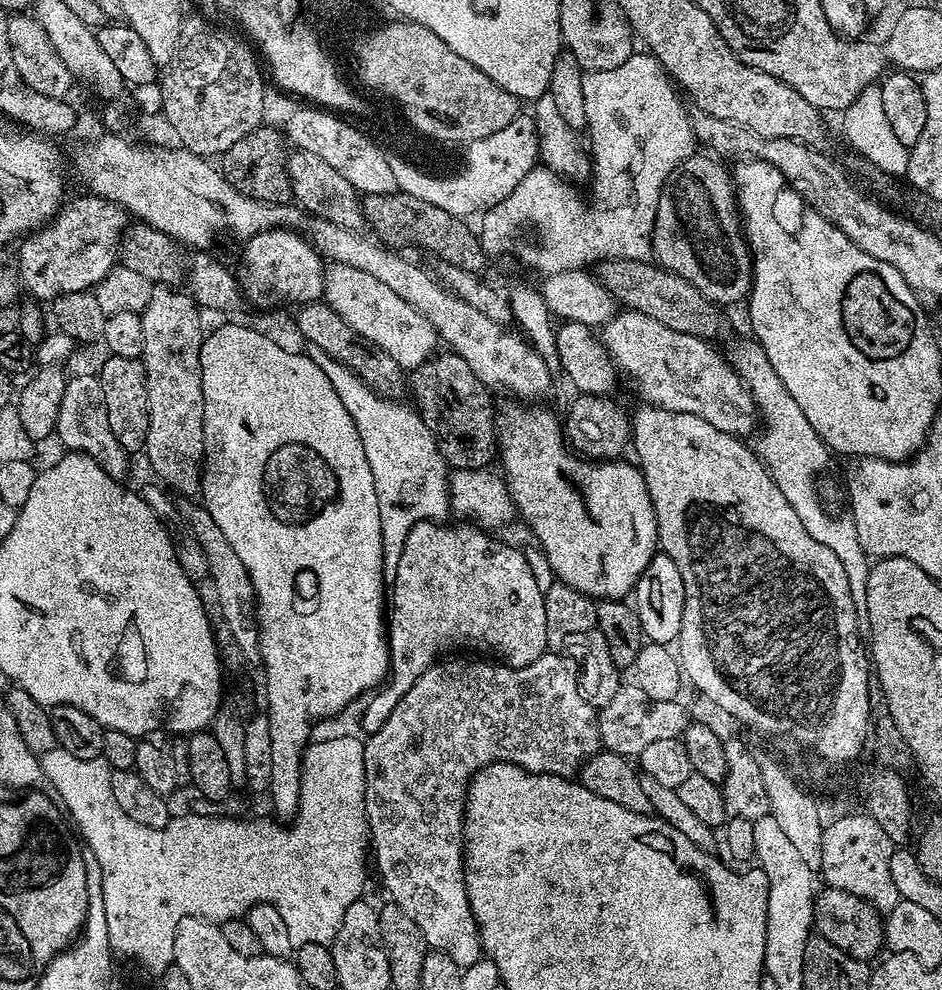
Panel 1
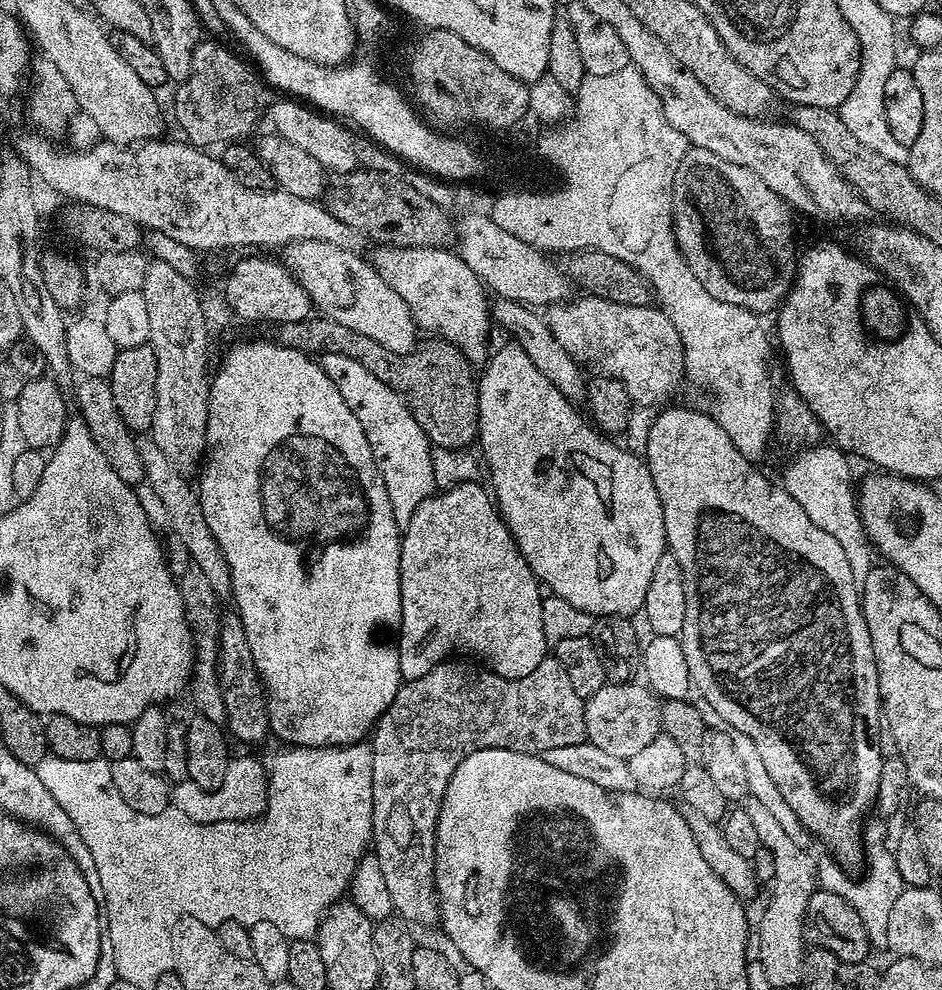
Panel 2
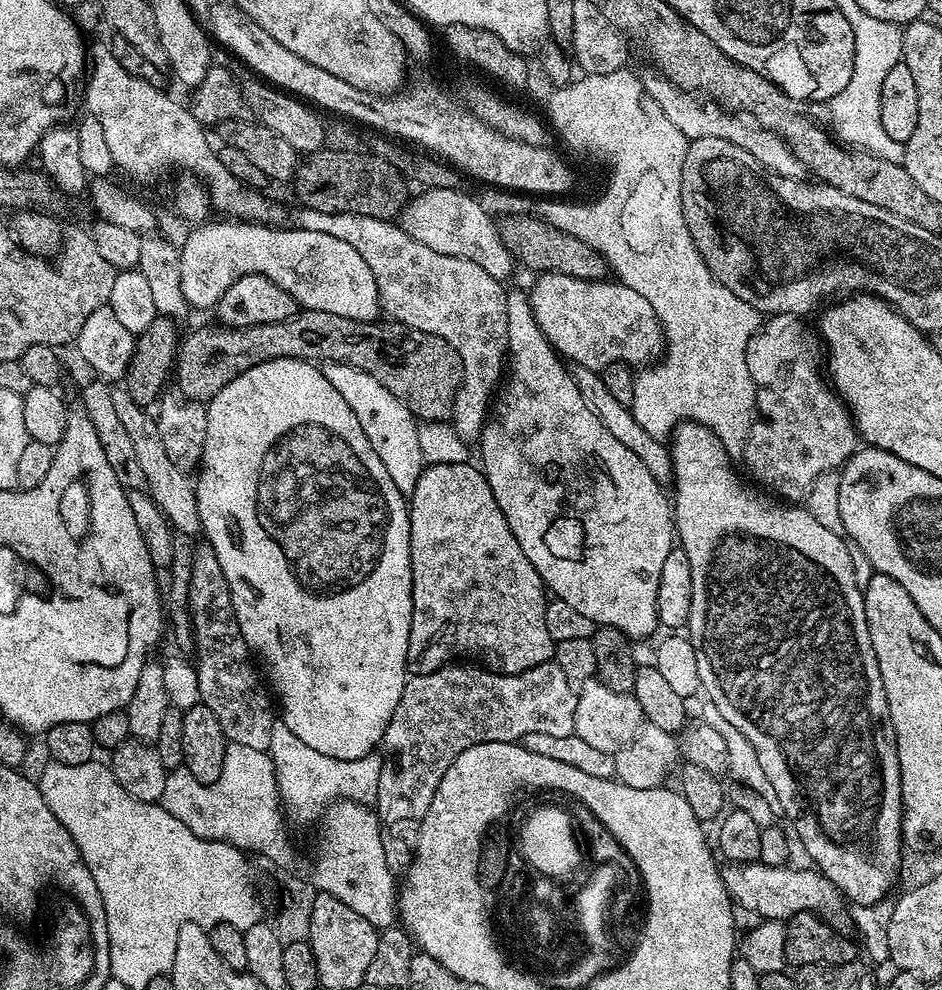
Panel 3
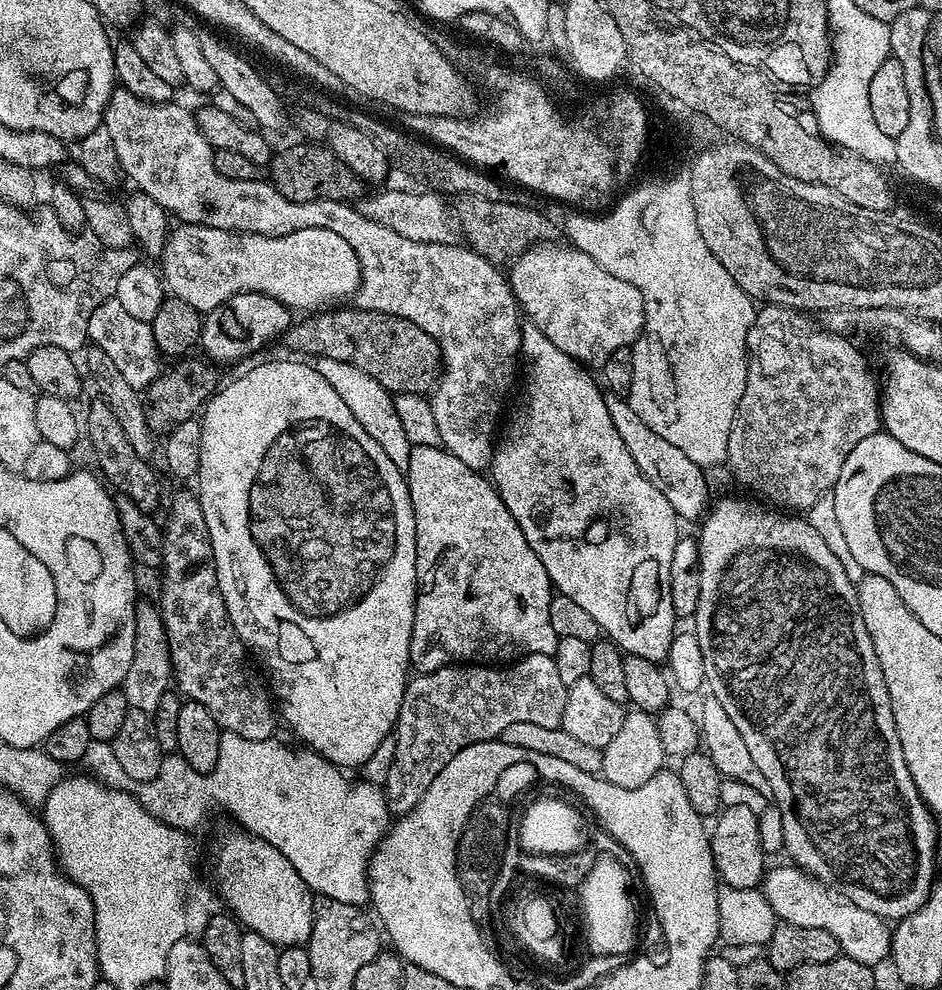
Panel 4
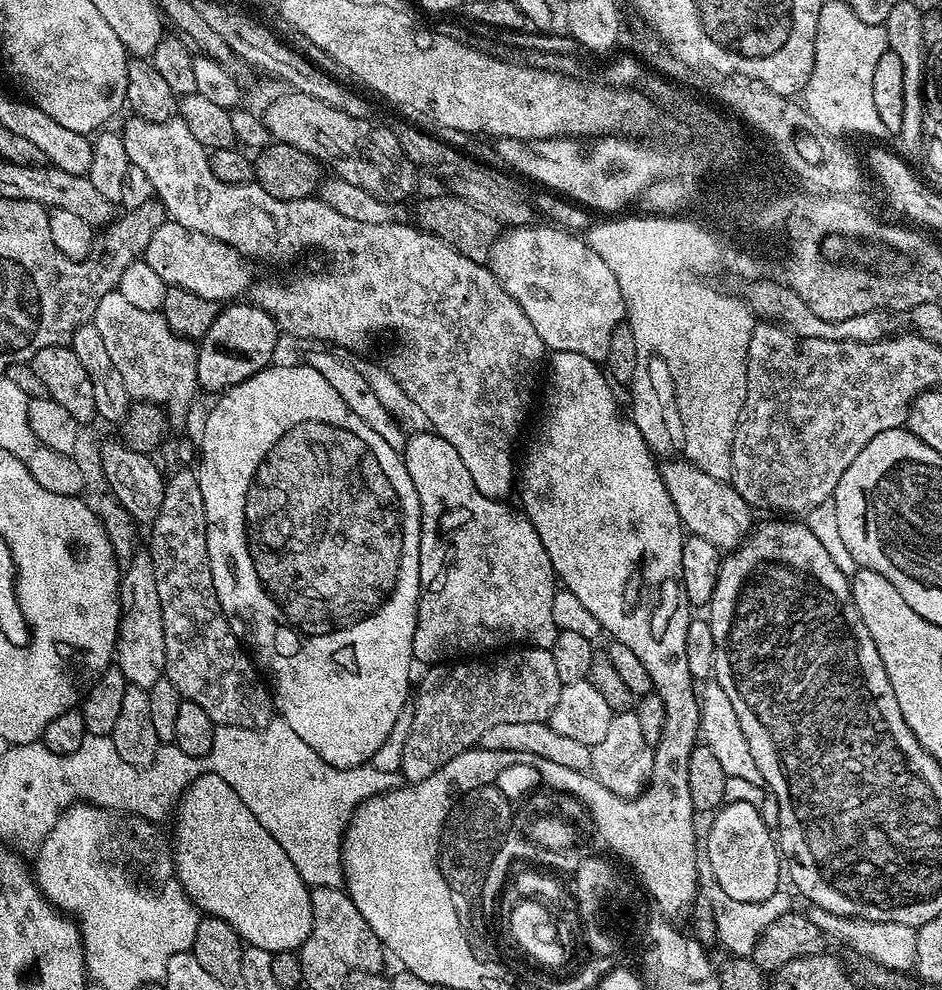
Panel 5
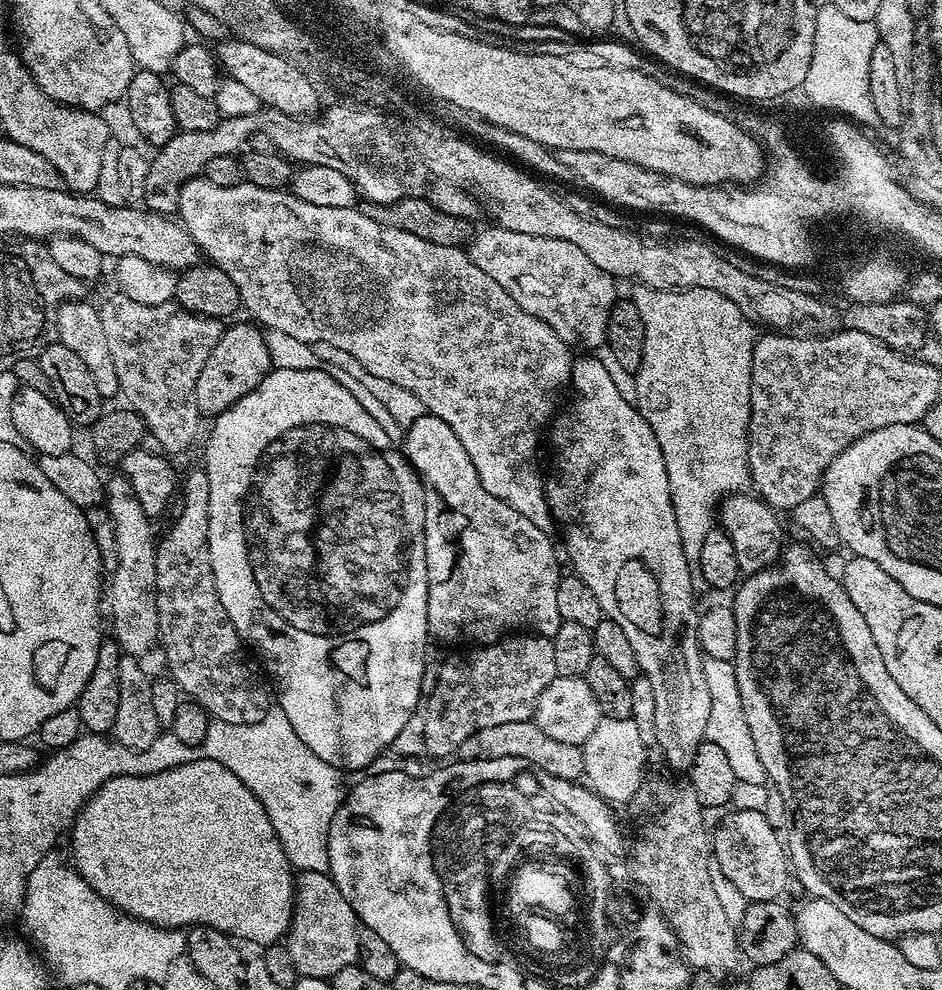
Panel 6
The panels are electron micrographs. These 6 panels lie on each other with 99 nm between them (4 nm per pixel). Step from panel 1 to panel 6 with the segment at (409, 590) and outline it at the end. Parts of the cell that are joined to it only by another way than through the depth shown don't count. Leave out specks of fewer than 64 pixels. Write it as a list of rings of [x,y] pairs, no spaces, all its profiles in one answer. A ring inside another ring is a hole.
[[[425,414],[412,423],[404,434],[402,451],[424,485],[424,549],[426,550],[426,622],[433,641],[456,644],[463,636],[477,640],[477,645],[492,644],[513,630],[551,638],[561,624],[558,614],[558,582],[562,575],[556,561],[552,536],[542,531],[530,518],[518,514],[514,506],[494,498],[478,482],[478,470],[466,454],[466,446],[458,442],[458,434],[450,430],[442,418]]]

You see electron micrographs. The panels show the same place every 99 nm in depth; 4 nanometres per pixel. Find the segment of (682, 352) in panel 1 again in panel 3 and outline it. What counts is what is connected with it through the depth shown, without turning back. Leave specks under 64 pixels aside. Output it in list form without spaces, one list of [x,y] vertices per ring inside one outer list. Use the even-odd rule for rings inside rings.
[[[546,272],[537,275],[535,279],[536,285],[530,288],[532,313],[542,334],[546,334],[549,344],[565,361],[572,360],[573,365],[581,364],[599,372],[601,368],[617,362],[629,366],[648,366],[663,353],[666,347],[664,331],[654,314],[654,306],[650,306],[650,302],[646,302],[646,298],[638,294],[638,290],[630,290],[630,286],[608,278],[583,280],[558,272]]]

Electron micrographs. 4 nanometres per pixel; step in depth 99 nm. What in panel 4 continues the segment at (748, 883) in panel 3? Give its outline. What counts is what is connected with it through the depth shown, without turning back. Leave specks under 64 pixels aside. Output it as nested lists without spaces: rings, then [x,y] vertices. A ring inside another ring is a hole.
[[[795,866],[776,868],[767,873],[762,881],[764,897],[770,902],[774,914],[783,923],[793,924],[799,928],[826,930],[826,934],[838,942],[841,953],[854,962],[877,966],[889,959],[892,950],[892,934],[889,925],[870,910],[854,906],[850,901],[841,898],[828,885],[817,880],[808,872]]]

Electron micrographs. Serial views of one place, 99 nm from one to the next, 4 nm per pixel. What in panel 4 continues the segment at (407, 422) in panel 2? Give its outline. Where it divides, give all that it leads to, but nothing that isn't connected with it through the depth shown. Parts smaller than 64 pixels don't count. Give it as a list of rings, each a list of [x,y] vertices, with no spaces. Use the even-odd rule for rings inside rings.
[[[315,357],[314,372],[315,375],[326,378],[326,382],[330,382],[330,386],[337,392],[338,398],[342,398],[342,402],[346,402],[350,414],[354,414],[354,418],[358,418],[362,430],[366,430],[366,434],[370,434],[370,438],[374,438],[374,442],[378,442],[378,446],[382,446],[382,450],[386,450],[390,462],[394,462],[394,466],[398,466],[401,470],[407,469],[414,445],[406,438],[406,430],[402,426],[402,418],[398,418],[393,393],[387,392],[381,384],[374,382],[374,378],[370,378],[370,374],[358,370],[358,366],[354,366],[350,362],[338,362],[335,358]]]

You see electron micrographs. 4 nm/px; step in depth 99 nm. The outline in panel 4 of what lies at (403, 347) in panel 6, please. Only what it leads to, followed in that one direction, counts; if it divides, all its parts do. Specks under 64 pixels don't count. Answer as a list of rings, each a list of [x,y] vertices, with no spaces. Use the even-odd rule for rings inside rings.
[[[117,87],[113,91],[104,108],[102,127],[114,141],[114,150],[118,150],[121,173],[127,179],[129,176],[154,203],[173,212],[177,216],[175,219],[185,224],[201,224],[231,232],[253,232],[263,236],[281,236],[294,234],[294,230],[321,228],[334,230],[334,234],[346,238],[360,263],[360,289],[354,297],[355,307],[406,318],[414,322],[414,326],[422,326],[422,330],[438,342],[442,371],[430,393],[430,403],[441,445],[454,454],[454,458],[466,462],[466,466],[474,470],[487,469],[492,463],[496,415],[504,408],[504,399],[512,388],[512,375],[516,372],[520,355],[522,316],[507,275],[467,246],[410,242],[410,238],[402,238],[402,234],[394,234],[394,230],[386,230],[386,226],[362,218],[360,211],[351,203],[342,200],[290,202],[290,198],[278,194],[267,179],[222,178],[222,174],[214,170],[214,150],[206,138],[202,138],[195,115],[176,103],[148,104],[142,98],[134,98],[134,94],[124,88]]]

